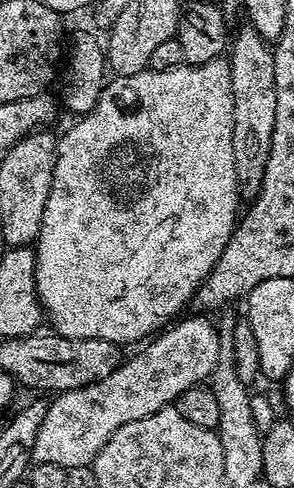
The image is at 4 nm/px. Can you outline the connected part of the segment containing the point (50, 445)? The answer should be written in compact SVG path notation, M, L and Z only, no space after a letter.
M185 315L165 327L143 345L145 348L137 356L129 360L127 357L114 374L90 386L53 395L46 418L42 418L42 426L38 428L31 459L38 464L53 464L67 469L91 465L118 426L126 426L126 422L146 418L175 405L183 392L205 383L218 362L219 336L215 323L204 317L207 315L196 315L200 316Z

